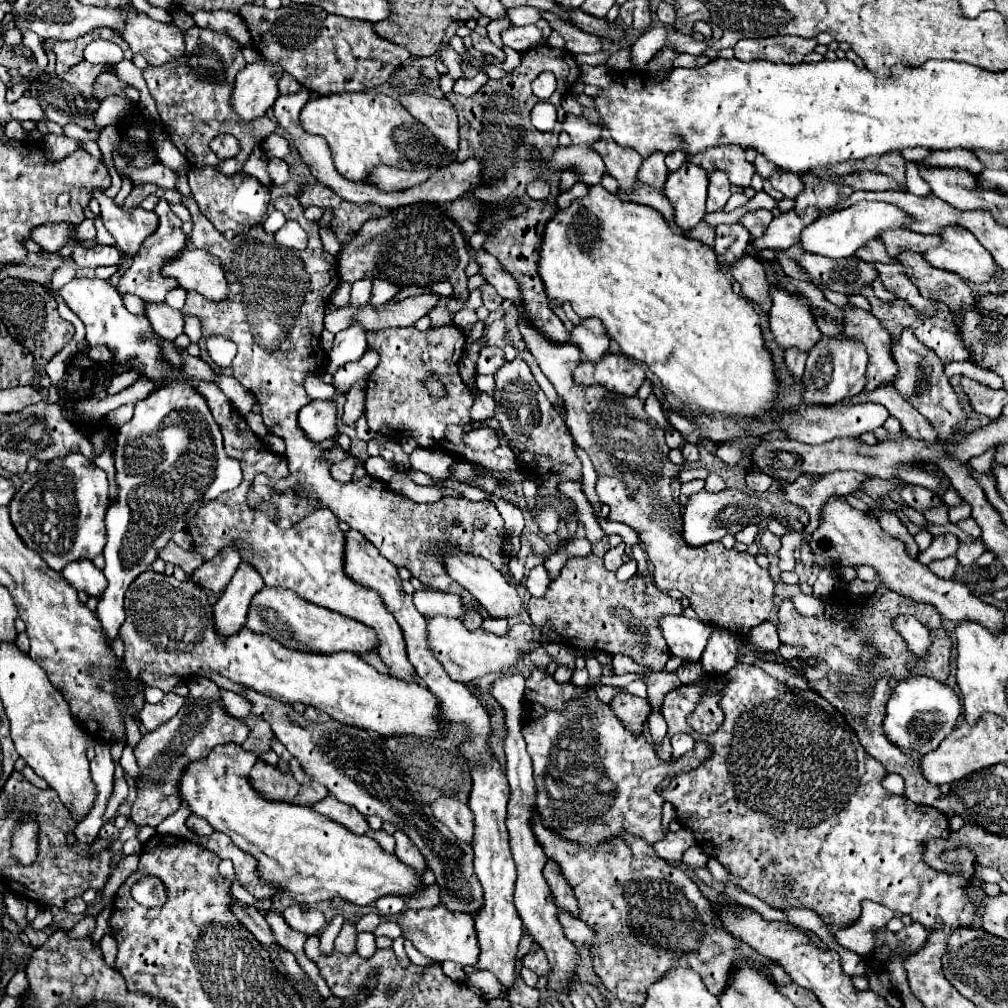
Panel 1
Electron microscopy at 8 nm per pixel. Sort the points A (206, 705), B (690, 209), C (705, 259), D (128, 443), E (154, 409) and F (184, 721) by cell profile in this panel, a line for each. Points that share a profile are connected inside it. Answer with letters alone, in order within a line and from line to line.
A F
B
C
D E

